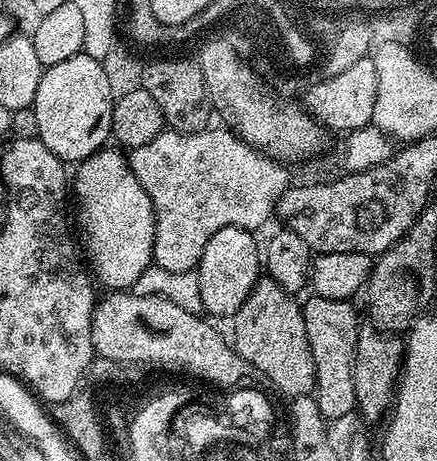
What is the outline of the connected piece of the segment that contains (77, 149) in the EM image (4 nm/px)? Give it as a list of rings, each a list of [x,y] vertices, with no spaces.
[[[84,52],[71,56],[71,60],[44,67],[32,105],[38,124],[37,138],[62,163],[79,164],[110,141],[114,101],[101,62]]]

